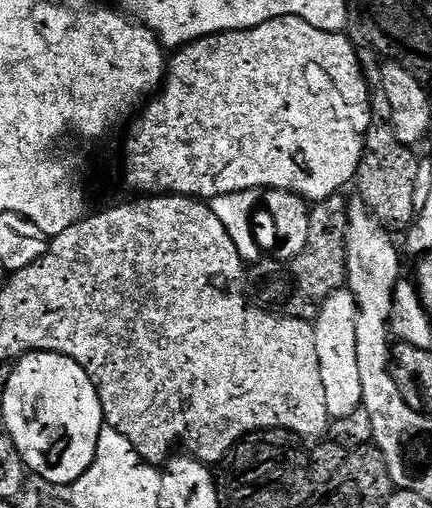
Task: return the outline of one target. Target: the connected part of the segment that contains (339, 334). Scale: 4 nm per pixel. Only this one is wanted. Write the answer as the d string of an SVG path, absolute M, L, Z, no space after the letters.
M349 289L332 293L320 309L314 323L316 353L320 357L320 377L324 380L324 397L328 397L331 420L348 418L362 406L360 368L356 365L356 321L358 306Z

